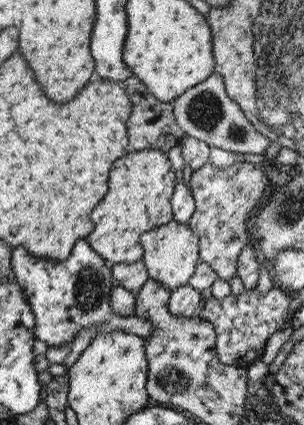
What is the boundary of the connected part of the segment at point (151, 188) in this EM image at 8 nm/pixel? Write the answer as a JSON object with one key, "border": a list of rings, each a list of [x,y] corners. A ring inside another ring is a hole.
{"border":[[[128,150],[127,154],[115,160],[107,180],[109,190],[89,214],[93,228],[84,239],[108,266],[140,260],[143,256],[140,236],[171,222],[173,214],[169,199],[176,184],[173,173],[164,151]]]}

